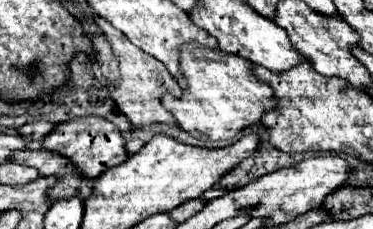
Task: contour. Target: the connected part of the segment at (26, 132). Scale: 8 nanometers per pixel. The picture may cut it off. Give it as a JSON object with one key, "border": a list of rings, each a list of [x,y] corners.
{"border":[[[34,120],[34,122],[24,124],[18,132],[20,132],[22,136],[26,136],[28,140],[40,140],[40,138],[44,138],[54,126],[56,126],[56,124],[54,124],[54,122],[48,122],[48,120]]]}

